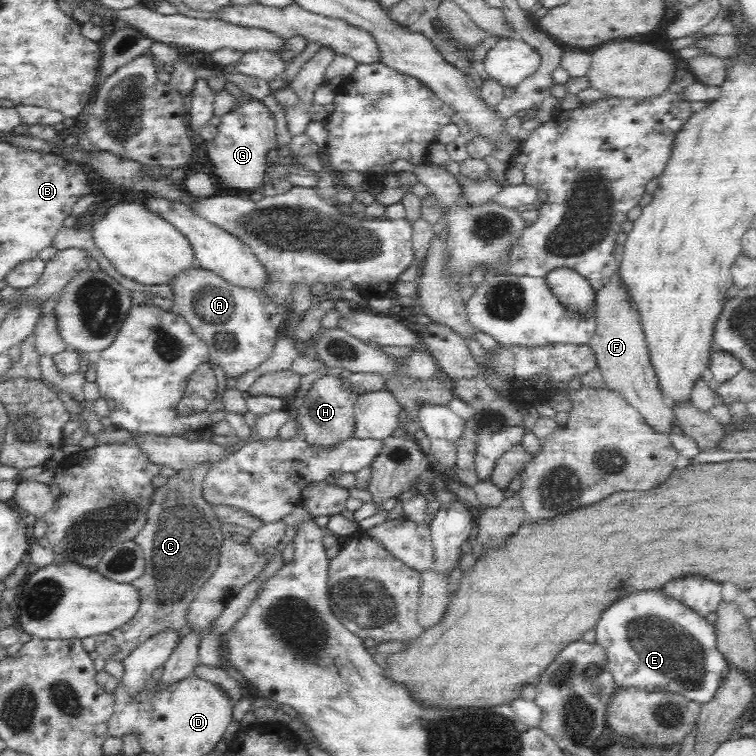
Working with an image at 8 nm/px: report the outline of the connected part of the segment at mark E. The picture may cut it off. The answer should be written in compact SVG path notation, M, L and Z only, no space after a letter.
M662 590L620 598L604 610L593 629L595 642L605 650L616 692L628 688L670 692L704 705L714 699L730 667L718 650L714 624Z

